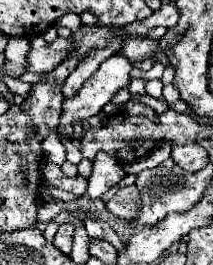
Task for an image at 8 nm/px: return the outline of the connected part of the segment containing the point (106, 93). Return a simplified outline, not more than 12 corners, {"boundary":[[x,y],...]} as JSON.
{"boundary":[[117,55],[63,99],[59,137],[75,139],[73,123],[97,115],[129,85],[133,65]]}

